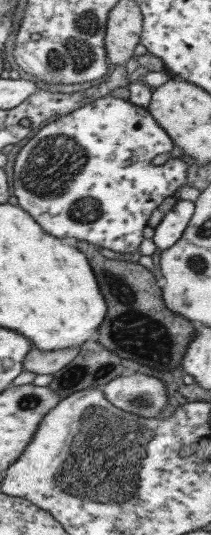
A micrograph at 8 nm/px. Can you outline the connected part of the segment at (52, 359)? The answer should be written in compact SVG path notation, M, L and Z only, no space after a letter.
M32 347L21 359L21 371L30 371L36 375L48 375L58 371L76 357L79 347L40 351Z

